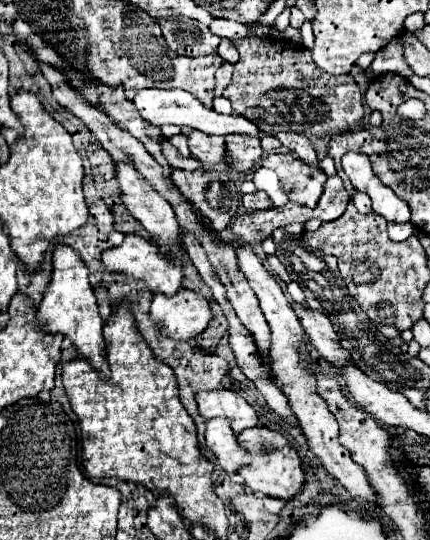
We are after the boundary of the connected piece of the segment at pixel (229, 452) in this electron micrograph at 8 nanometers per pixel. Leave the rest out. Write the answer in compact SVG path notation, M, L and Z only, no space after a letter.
M213 418L207 422L207 448L217 456L217 464L225 472L237 472L243 464L251 460L243 446L237 442L237 434L231 430L231 422L225 418Z

